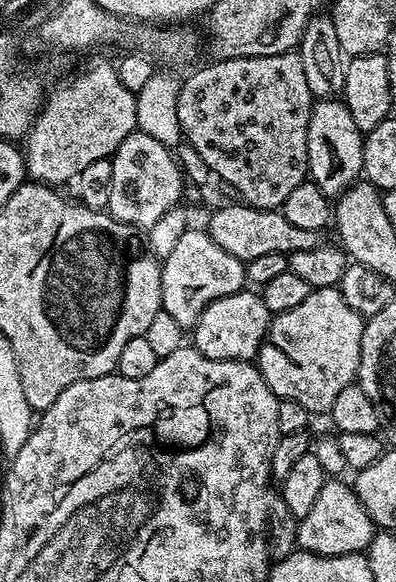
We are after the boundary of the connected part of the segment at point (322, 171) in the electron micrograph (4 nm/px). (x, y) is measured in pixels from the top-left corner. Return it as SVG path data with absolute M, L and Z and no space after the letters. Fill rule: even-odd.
M319 99L311 106L307 132L307 172L309 179L329 199L338 199L348 187L360 180L363 172L365 134L353 123L349 107L339 99Z

